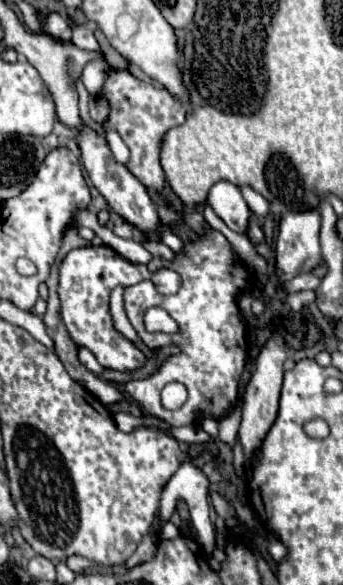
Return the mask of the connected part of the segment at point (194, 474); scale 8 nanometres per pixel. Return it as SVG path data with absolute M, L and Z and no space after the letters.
M181 464L161 494L161 522L167 522L167 506L175 506L177 498L189 504L197 542L209 556L215 550L215 528L209 520L209 480L193 464Z

